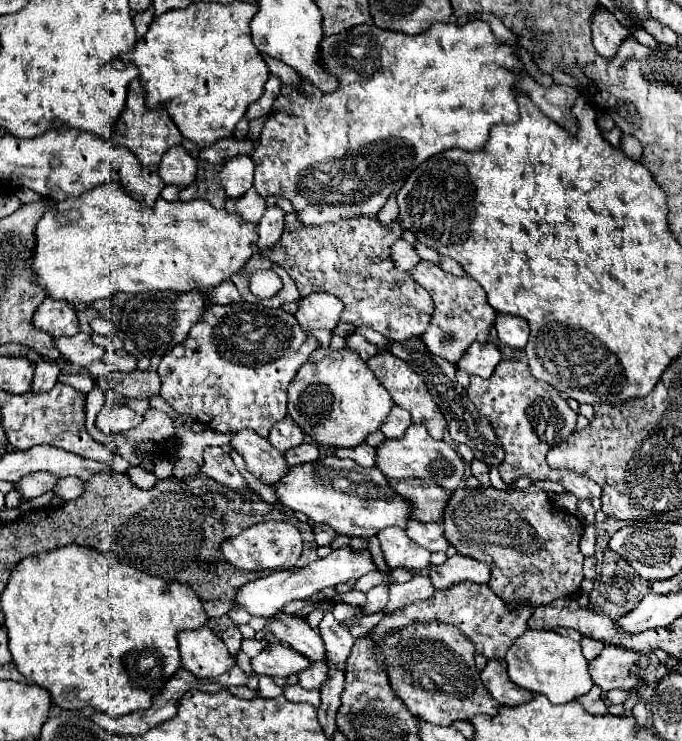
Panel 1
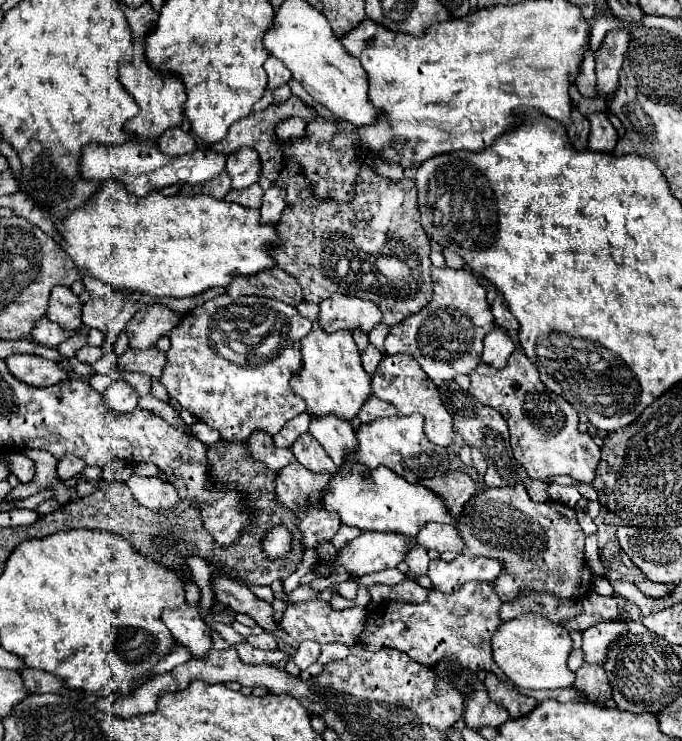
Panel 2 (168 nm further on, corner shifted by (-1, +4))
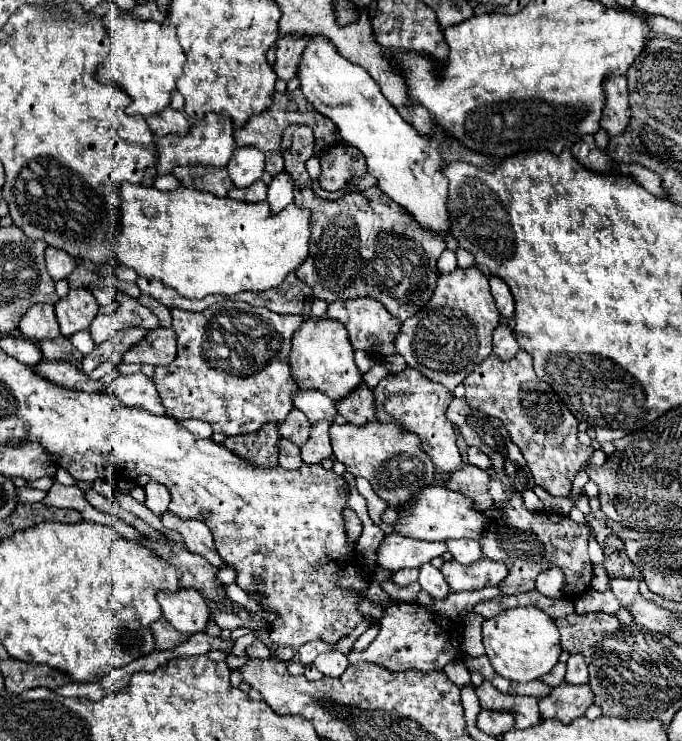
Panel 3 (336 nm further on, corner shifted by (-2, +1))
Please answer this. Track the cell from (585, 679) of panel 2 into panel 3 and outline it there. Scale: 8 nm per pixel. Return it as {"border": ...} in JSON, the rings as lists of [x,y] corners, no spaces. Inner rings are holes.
{"border":[[[562,682],[552,690],[550,696],[540,698],[538,704],[542,718],[556,718],[568,724],[574,718],[584,716],[588,706],[594,704],[594,692],[588,684]]]}

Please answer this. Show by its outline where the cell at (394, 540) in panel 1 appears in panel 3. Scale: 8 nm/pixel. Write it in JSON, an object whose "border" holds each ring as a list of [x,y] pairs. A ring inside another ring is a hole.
{"border":[[[422,564],[420,566],[418,582],[436,600],[442,600],[442,598],[446,598],[450,594],[450,590],[446,588],[446,580],[442,578],[442,572],[436,570],[432,564]]]}

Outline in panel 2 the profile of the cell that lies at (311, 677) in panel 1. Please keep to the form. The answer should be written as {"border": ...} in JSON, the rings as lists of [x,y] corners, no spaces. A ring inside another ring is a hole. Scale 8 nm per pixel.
{"border":[[[305,641],[305,643],[299,645],[297,653],[293,655],[293,661],[295,661],[301,669],[305,669],[305,667],[309,667],[311,663],[317,661],[319,653],[321,653],[321,645],[317,645],[317,643],[313,643],[313,641]]]}

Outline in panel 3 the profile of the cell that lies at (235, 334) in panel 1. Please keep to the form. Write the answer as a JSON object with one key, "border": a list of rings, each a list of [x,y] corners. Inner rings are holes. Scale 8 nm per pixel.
{"border":[[[222,300],[204,312],[188,312],[172,308],[172,330],[178,340],[178,356],[168,366],[156,368],[156,388],[170,416],[198,418],[208,422],[214,432],[236,436],[254,434],[268,422],[282,422],[294,408],[292,398],[300,392],[290,376],[292,336],[302,326],[302,316],[276,314],[264,306],[242,300]]]}

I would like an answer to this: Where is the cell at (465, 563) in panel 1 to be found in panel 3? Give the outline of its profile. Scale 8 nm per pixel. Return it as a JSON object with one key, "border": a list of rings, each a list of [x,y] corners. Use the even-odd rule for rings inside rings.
{"border":[[[484,558],[472,564],[460,564],[456,560],[450,560],[444,562],[440,572],[444,574],[444,580],[450,586],[450,592],[462,592],[462,590],[480,590],[486,586],[498,586],[506,578],[508,568],[502,562]]]}

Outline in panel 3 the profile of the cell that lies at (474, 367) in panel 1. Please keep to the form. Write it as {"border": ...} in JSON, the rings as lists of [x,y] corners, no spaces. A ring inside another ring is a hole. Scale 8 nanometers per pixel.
{"border":[[[500,324],[494,334],[492,334],[492,344],[494,344],[494,354],[500,358],[500,360],[510,360],[514,358],[514,354],[520,350],[516,338],[514,338],[514,332],[508,324]]]}

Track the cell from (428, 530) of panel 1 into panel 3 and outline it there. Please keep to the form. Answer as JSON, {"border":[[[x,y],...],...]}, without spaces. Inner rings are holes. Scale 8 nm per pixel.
{"border":[[[446,540],[446,548],[452,554],[452,558],[460,564],[472,564],[476,560],[482,560],[482,550],[478,540]]]}

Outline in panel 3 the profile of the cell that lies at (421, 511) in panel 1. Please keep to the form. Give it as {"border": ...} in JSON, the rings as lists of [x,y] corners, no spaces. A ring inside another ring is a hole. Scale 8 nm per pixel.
{"border":[[[468,464],[462,470],[452,472],[452,476],[446,480],[446,488],[472,498],[474,510],[484,512],[484,510],[492,508],[492,504],[494,504],[492,496],[488,494],[488,480],[490,480],[490,476],[484,470]]]}

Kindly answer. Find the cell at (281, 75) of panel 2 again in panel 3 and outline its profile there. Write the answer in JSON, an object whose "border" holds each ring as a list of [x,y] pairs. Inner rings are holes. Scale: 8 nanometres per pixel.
{"border":[[[294,32],[282,40],[278,40],[278,50],[276,50],[276,64],[274,64],[274,72],[278,74],[278,78],[282,80],[290,80],[296,74],[298,68],[298,60],[302,54],[302,48],[306,46],[304,34]]]}

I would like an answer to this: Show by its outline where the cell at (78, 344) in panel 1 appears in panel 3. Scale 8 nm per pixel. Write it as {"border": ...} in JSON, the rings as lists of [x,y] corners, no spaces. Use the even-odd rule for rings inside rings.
{"border":[[[36,304],[34,308],[28,308],[26,316],[22,316],[18,330],[24,338],[32,342],[42,340],[56,340],[60,336],[60,326],[54,318],[54,306],[50,304]]]}

